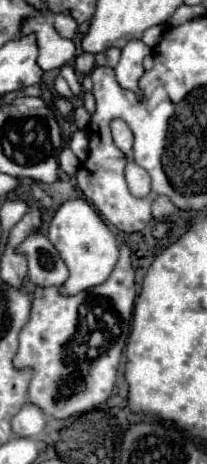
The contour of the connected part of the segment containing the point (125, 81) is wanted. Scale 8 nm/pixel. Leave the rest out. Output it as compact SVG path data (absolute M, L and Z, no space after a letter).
M131 41L123 47L121 59L115 67L115 79L123 89L137 89L137 83L143 75L143 57L151 49L143 41Z

